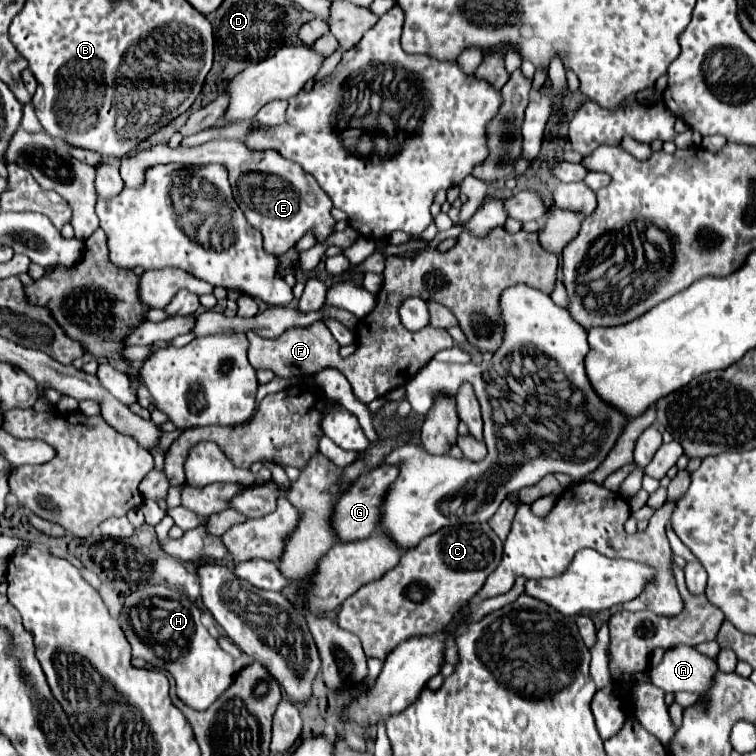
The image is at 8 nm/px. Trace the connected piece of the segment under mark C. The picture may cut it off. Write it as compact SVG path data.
M488 523L444 527L406 551L400 563L386 575L366 583L366 587L348 597L340 607L338 625L362 641L368 659L384 661L398 643L412 635L440 631L482 589L482 583L498 567L500 559L502 541Z

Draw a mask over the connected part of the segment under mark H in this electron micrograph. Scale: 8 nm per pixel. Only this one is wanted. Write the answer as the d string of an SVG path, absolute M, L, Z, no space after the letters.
M166 585L136 589L126 597L118 621L132 645L132 657L140 657L168 671L176 681L178 699L188 707L204 711L234 681L232 657L202 627L200 609L182 591Z

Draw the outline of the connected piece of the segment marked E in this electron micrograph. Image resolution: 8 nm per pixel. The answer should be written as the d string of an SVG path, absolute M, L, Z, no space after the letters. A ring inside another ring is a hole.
M216 139L208 141L200 147L168 147L156 145L146 151L126 155L120 163L120 175L126 187L140 187L144 183L142 169L158 165L158 163L180 163L180 165L206 165L206 163L222 163L228 167L230 185L234 191L234 199L242 213L246 215L248 223L256 227L264 237L266 253L284 255L292 249L308 231L314 231L316 241L322 243L334 231L334 219L330 215L332 201L330 197L318 187L312 175L304 173L302 167L284 159L276 151L252 151L242 141L228 141Z

